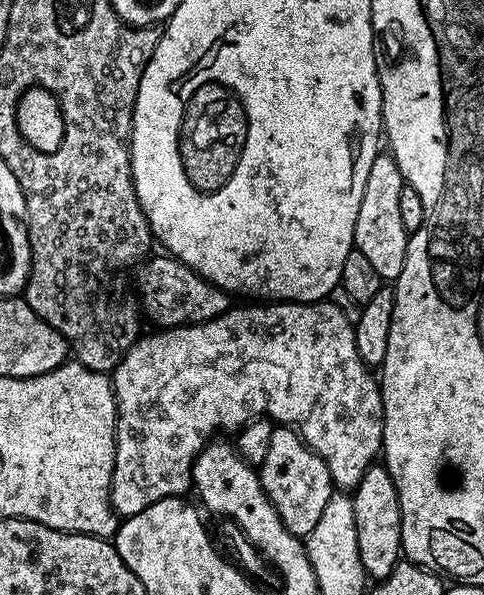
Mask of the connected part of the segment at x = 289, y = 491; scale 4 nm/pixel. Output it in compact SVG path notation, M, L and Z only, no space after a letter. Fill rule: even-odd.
M276 427L272 431L272 444L268 447L268 459L260 466L260 476L272 507L276 507L276 515L280 515L280 523L284 523L292 535L303 539L316 527L324 503L336 492L324 459L313 453L289 427Z

